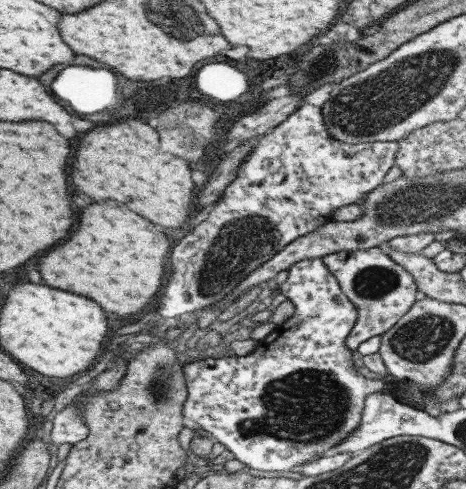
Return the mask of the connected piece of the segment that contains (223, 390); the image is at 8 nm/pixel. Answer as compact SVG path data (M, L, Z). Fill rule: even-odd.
M322 258L301 260L301 262L297 262L291 268L288 268L288 271L289 276L279 286L279 289L294 304L295 312L290 319L285 320L283 324L272 330L269 336L258 340L254 350L246 356L238 357L235 355L225 358L205 359L199 355L196 360L185 363L182 368L188 392L188 398L183 403L182 415L185 418L189 418L189 420L193 420L197 426L207 431L216 441L225 445L225 448L235 455L235 459L245 464L247 469L263 472L297 472L303 464L309 464L311 460L323 458L333 446L337 446L337 444L341 444L341 441L347 440L347 436L351 436L351 433L358 429L366 398L374 392L383 391L388 386L385 381L381 381L379 378L375 380L365 378L352 364L354 351L349 350L345 343L347 335L351 332L357 320L356 305L344 295L336 276L333 276L333 273L325 266L324 260Z

